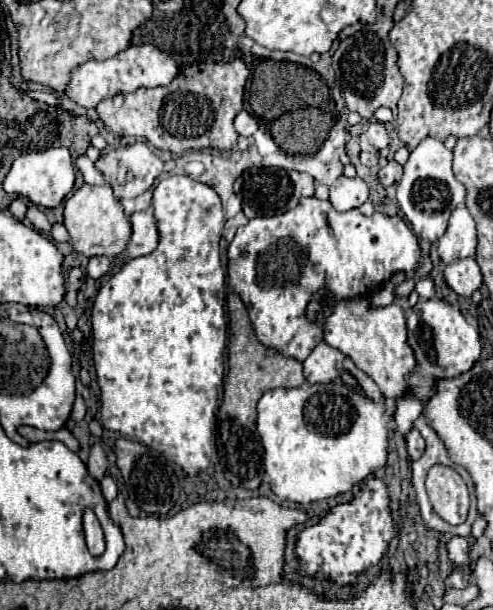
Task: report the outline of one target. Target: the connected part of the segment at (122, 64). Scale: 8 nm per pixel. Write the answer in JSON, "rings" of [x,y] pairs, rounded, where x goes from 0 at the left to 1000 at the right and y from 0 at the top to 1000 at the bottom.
{"rings":[[[270,74],[245,87],[237,87],[225,97],[197,100],[185,97],[144,116],[144,130],[136,146],[128,149],[140,162],[148,162],[156,172],[172,179],[189,179],[201,172],[201,166],[217,159],[233,159],[241,152],[270,152],[282,143],[331,143],[343,139],[363,120],[363,110],[355,97],[331,84],[323,84],[314,74]]]}

